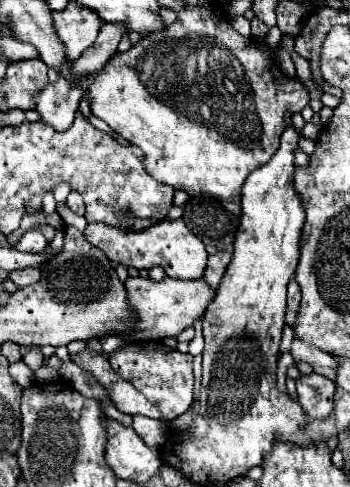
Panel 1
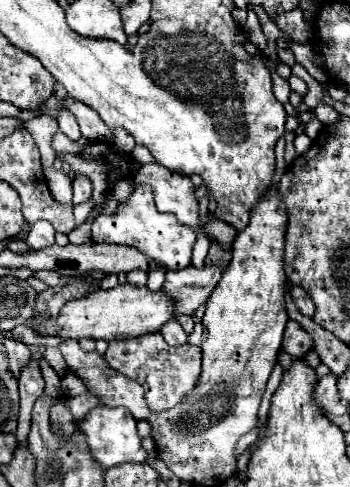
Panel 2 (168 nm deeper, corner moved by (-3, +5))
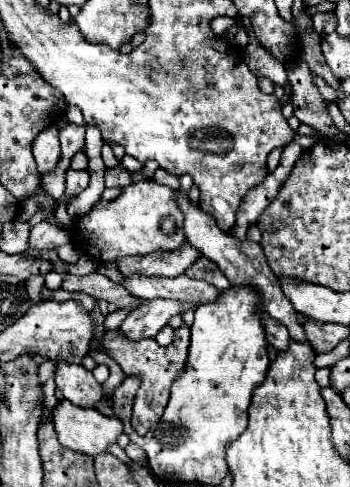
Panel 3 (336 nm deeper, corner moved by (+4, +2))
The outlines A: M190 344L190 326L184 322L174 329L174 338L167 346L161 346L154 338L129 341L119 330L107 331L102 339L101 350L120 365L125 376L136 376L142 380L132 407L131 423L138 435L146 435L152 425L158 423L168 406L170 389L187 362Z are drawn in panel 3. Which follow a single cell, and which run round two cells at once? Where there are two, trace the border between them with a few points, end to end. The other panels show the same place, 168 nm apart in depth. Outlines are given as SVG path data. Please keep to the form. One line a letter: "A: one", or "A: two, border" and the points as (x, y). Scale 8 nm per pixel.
A: one

